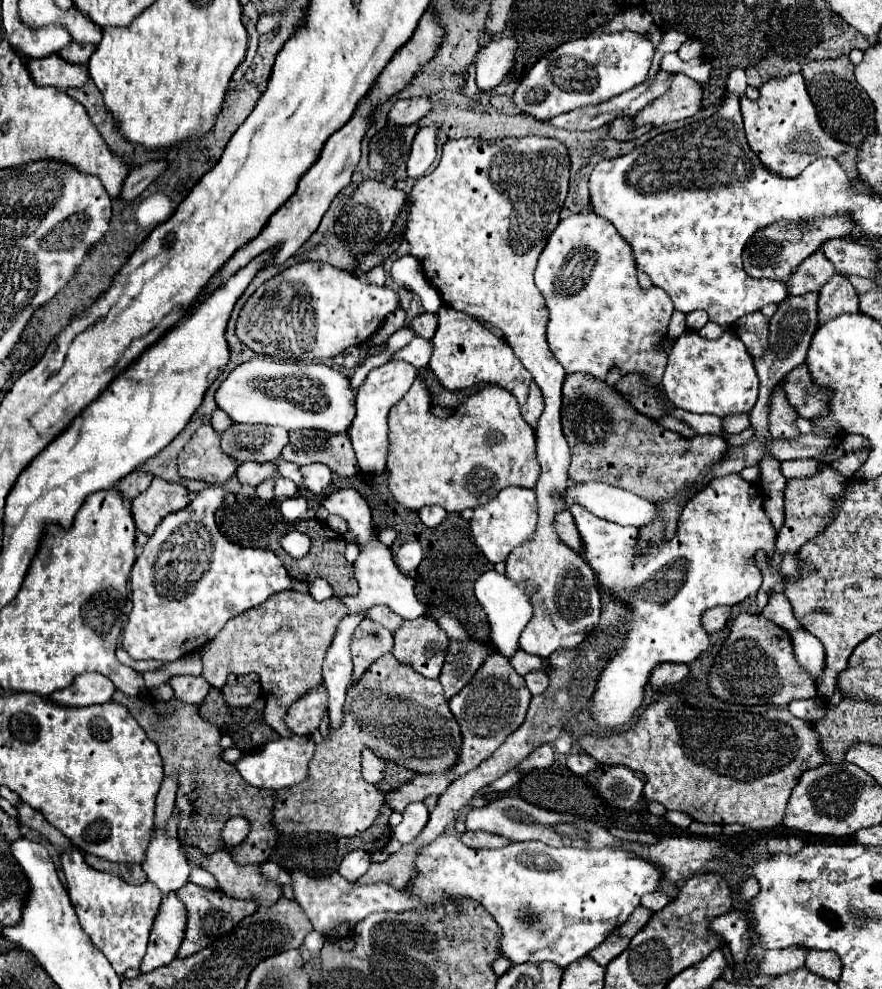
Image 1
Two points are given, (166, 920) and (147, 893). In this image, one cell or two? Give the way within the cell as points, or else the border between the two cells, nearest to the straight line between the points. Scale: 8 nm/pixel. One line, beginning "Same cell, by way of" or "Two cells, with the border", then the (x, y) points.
Two cells, with the border (138, 968), (145, 956), (150, 932), (164, 896)

